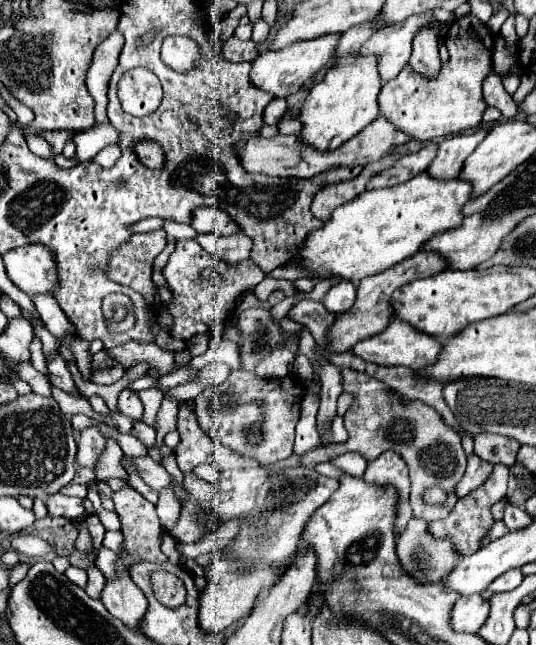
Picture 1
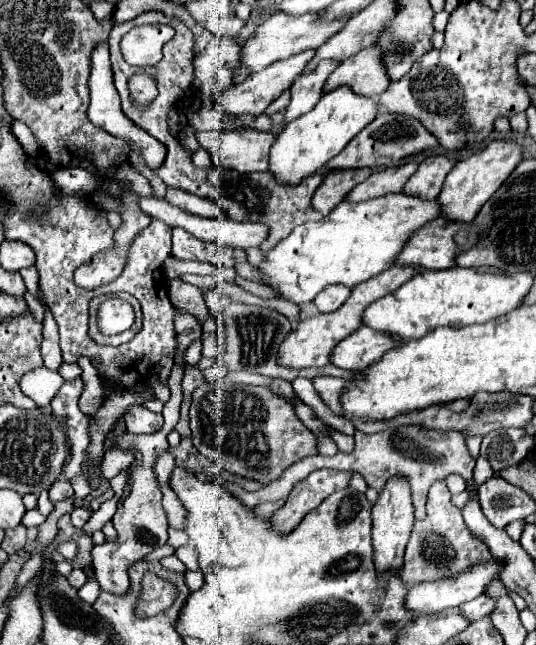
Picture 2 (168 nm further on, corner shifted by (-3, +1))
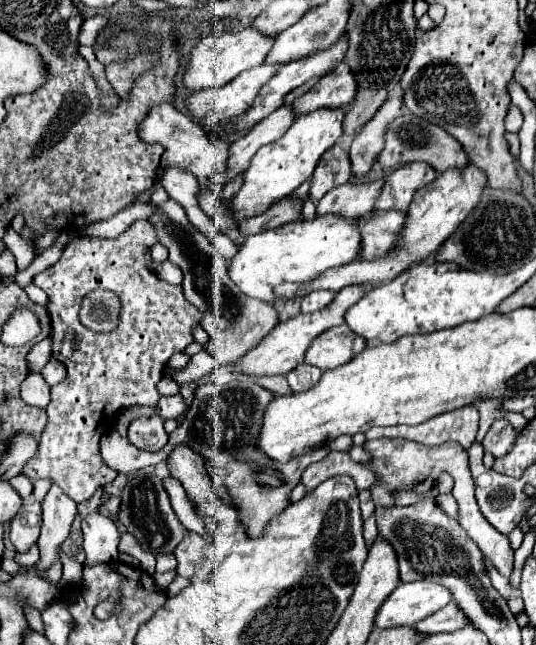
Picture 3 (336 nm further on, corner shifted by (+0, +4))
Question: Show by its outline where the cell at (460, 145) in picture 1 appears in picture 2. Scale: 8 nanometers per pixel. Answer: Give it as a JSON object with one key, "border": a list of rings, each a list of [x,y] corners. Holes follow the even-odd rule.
{"border":[[[430,154],[422,160],[422,164],[418,166],[416,174],[410,176],[408,184],[404,186],[404,192],[414,194],[414,196],[422,196],[426,200],[432,200],[440,194],[442,184],[446,174],[454,168],[458,160],[454,156],[444,156],[444,154]]]}

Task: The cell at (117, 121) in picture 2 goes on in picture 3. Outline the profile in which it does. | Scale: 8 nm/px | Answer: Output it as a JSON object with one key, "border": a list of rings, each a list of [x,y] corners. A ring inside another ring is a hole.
{"border":[[[101,15],[85,19],[83,25],[81,25],[81,31],[79,31],[79,43],[93,47],[95,45],[95,37],[97,37],[99,29],[103,29],[103,25],[107,25],[107,19],[101,17]]]}

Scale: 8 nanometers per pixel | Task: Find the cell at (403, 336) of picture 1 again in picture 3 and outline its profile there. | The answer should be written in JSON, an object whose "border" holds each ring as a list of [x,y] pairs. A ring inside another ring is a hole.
{"border":[[[339,325],[323,331],[313,339],[305,353],[305,363],[327,371],[349,363],[361,349],[365,349],[361,337],[353,337],[347,325]]]}

